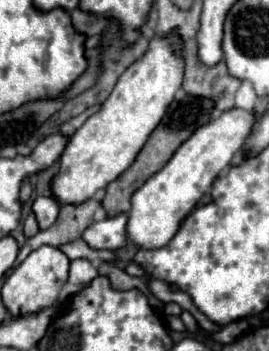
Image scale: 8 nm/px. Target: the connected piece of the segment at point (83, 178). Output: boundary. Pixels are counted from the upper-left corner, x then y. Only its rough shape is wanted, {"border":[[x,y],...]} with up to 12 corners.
{"border":[[154,37],[70,137],[50,185],[92,199],[132,165],[182,85],[182,43]]}

